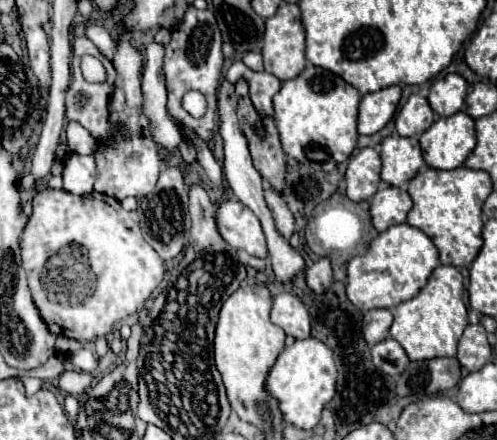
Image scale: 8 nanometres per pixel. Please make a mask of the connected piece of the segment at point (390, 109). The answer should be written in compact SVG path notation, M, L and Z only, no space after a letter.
M389 86L373 94L365 94L359 106L359 134L379 132L395 114L401 100L401 86Z

